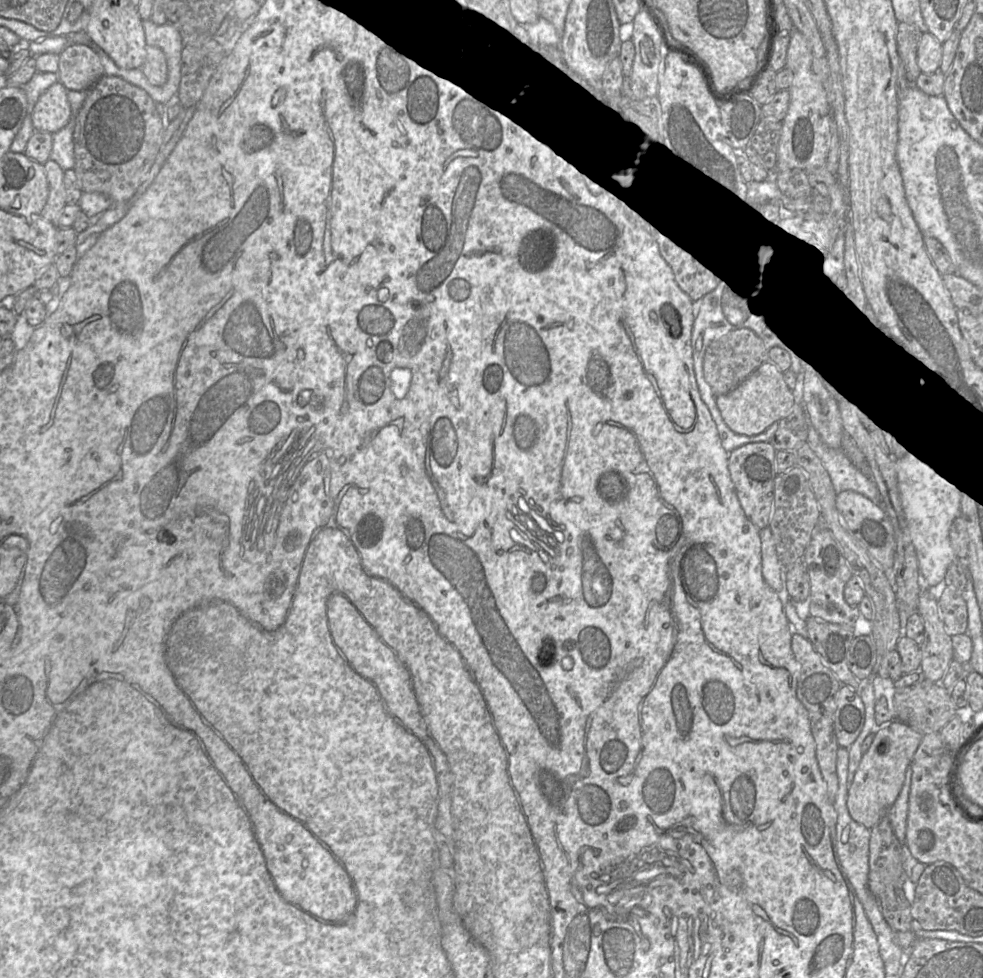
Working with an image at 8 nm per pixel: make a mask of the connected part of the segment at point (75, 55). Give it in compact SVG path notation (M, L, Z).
M70 44L59 54L58 81L67 90L87 91L102 76L98 54L83 44Z

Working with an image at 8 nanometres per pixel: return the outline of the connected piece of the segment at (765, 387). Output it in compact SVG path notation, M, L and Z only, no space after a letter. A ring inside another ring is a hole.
M770 360L761 364L740 385L727 394L716 395L716 403L724 423L740 435L758 435L774 422L784 418L794 406L794 395L784 380L783 372Z

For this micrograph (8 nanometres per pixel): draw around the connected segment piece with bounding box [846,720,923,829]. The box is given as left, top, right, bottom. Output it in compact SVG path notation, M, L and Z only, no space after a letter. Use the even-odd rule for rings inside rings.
M892 720L879 727L869 749L863 754L848 789L846 805L854 821L871 829L888 813L901 792L906 770L922 737L923 733L899 720Z

